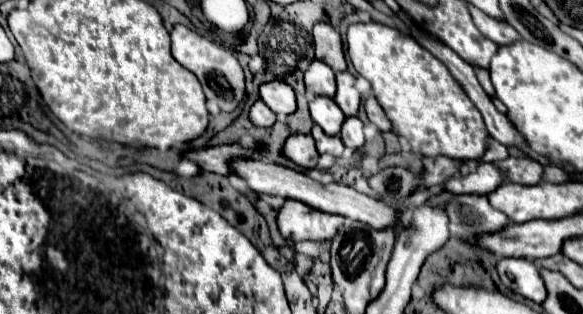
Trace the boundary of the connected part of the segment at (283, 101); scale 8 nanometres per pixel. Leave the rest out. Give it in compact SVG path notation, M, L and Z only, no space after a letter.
M273 80L261 86L261 100L275 112L275 114L293 114L297 110L295 90L283 82Z

